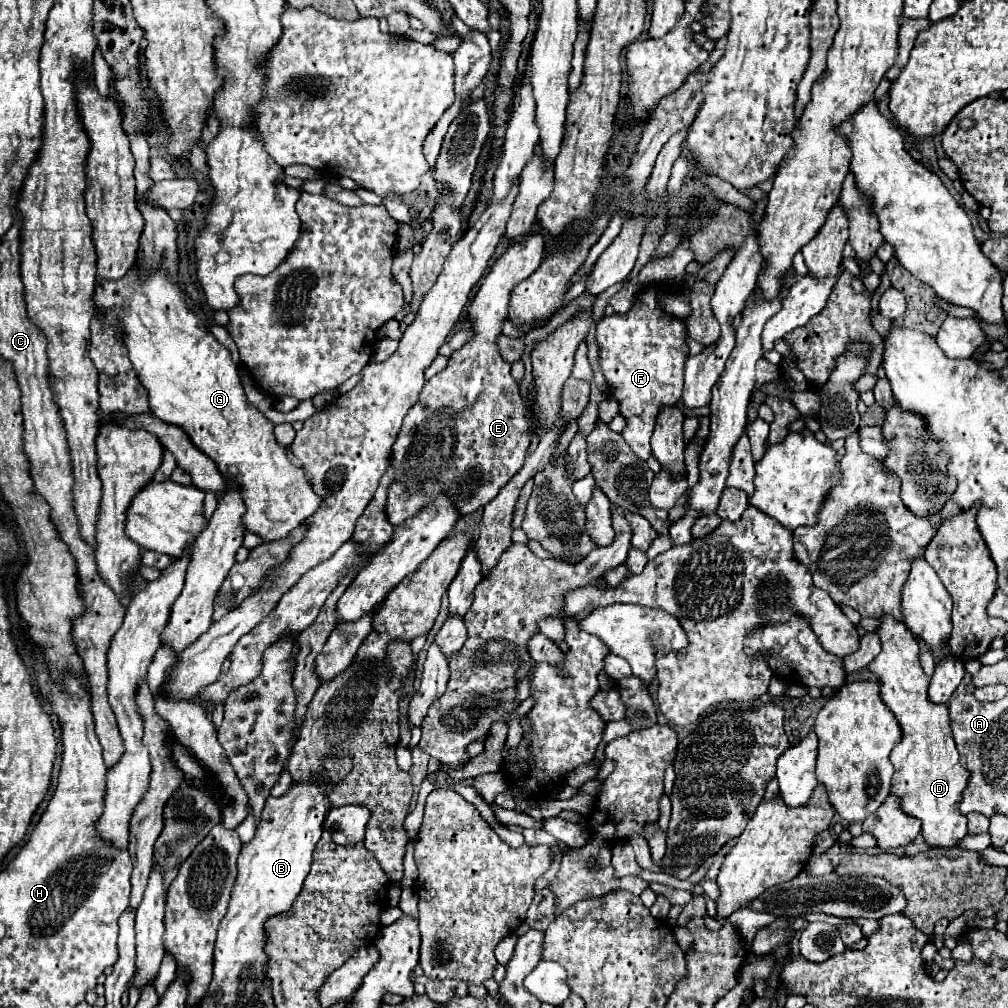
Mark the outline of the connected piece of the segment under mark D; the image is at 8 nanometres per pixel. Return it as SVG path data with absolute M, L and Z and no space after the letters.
M888 615L880 621L882 625L878 635L882 651L870 663L870 671L880 679L880 683L884 681L880 685L880 697L892 709L902 729L902 739L890 755L896 769L890 793L900 799L900 807L906 815L920 819L920 833L930 847L956 847L958 841L968 835L966 815L958 811L962 791L968 785L968 771L962 767L954 745L948 707L928 701L930 677L918 663L918 641L910 629Z

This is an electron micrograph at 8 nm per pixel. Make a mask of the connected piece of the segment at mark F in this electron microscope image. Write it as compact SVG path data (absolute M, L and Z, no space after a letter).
M646 285L628 313L602 317L596 325L596 345L608 393L620 403L620 415L626 419L620 435L644 461L652 455L650 437L660 409L676 405L682 397L684 361L690 351L686 345L686 323L668 315L658 303L660 295L674 295L676 291L672 285Z

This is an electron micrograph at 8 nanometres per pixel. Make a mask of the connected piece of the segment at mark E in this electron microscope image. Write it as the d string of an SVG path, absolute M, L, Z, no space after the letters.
M540 233L526 235L522 241L510 245L492 265L490 273L484 277L476 297L470 303L468 317L472 323L472 329L476 337L468 341L462 349L454 351L448 367L440 371L436 377L426 381L418 403L408 411L404 425L400 429L400 435L392 447L392 463L396 469L396 481L390 485L388 491L388 519L392 525L400 525L414 513L418 513L424 505L436 499L438 493L452 489L456 491L460 483L464 483L464 475L468 469L474 469L480 473L480 479L476 483L476 491L468 501L460 501L460 513L472 513L480 507L484 507L488 501L496 497L496 493L518 473L518 469L524 465L526 449L530 445L528 439L528 421L526 421L526 407L524 399L520 395L520 385L510 375L510 363L506 363L500 353L496 339L502 333L502 323L508 317L508 303L512 289L524 281L528 275L532 275L540 261L544 259L544 237Z

